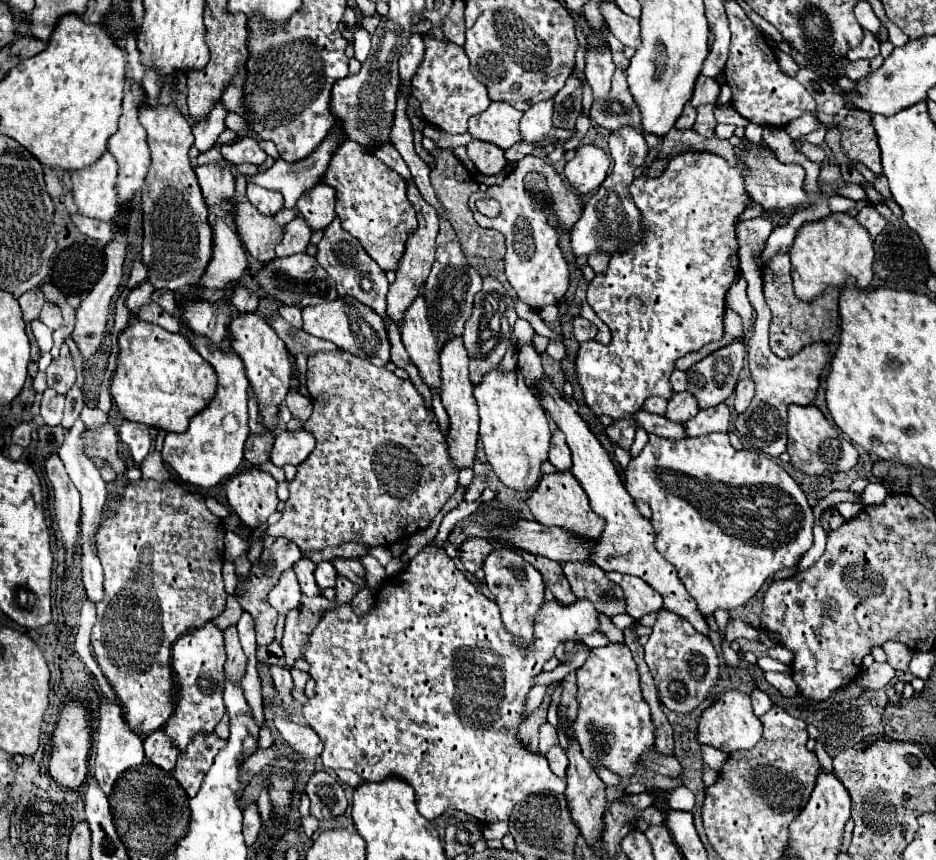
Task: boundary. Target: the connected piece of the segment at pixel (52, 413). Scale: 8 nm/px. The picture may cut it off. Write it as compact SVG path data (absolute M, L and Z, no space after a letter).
M52 388L45 390L40 414L42 414L42 418L44 418L44 422L46 422L48 426L58 426L58 424L61 424L64 405L64 395L59 394Z

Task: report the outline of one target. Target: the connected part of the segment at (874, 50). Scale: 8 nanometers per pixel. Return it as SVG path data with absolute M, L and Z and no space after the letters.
M864 32L864 38L862 38L860 46L854 48L854 50L850 50L846 54L846 58L850 62L856 62L856 60L862 60L862 58L874 58L878 54L880 54L880 42L870 32Z

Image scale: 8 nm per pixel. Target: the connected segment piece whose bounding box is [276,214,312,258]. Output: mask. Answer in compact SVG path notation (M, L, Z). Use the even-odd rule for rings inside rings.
M298 214L290 224L286 224L286 232L284 232L282 242L276 248L276 256L284 258L290 254L306 252L306 246L310 244L310 234L312 234L310 228L306 226L306 222L302 222L302 218Z

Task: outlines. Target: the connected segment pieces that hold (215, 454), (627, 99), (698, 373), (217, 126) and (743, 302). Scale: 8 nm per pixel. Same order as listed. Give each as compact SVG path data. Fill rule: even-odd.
M186 332L192 348L212 364L218 376L218 388L210 404L194 418L190 418L188 430L182 434L166 434L166 442L162 448L162 458L168 466L172 466L184 482L212 488L220 480L232 476L240 462L244 442L250 434L248 430L248 380L244 376L244 364L238 354L232 350L232 336L228 334L222 346L214 346L214 342L206 342L206 338L198 338L196 334Z
M616 70L612 78L612 88L606 100L594 100L590 108L590 118L606 128L606 130L618 130L626 124L640 130L640 110L634 104L634 98L626 84L624 70Z
M734 340L732 344L712 352L686 372L688 390L696 396L700 408L718 406L734 392L744 358L746 358L744 342Z
M218 102L218 106L214 106L214 110L210 110L210 118L206 118L206 122L192 126L192 134L196 138L196 148L200 152L206 152L208 148L212 148L216 138L224 132L226 114L228 114L228 110L222 106L222 102Z
M738 276L738 282L734 282L734 286L730 286L730 290L726 292L726 308L738 312L742 316L744 322L744 330L748 330L752 326L752 306L746 298L746 280L742 276ZM736 286L736 288L734 288Z

